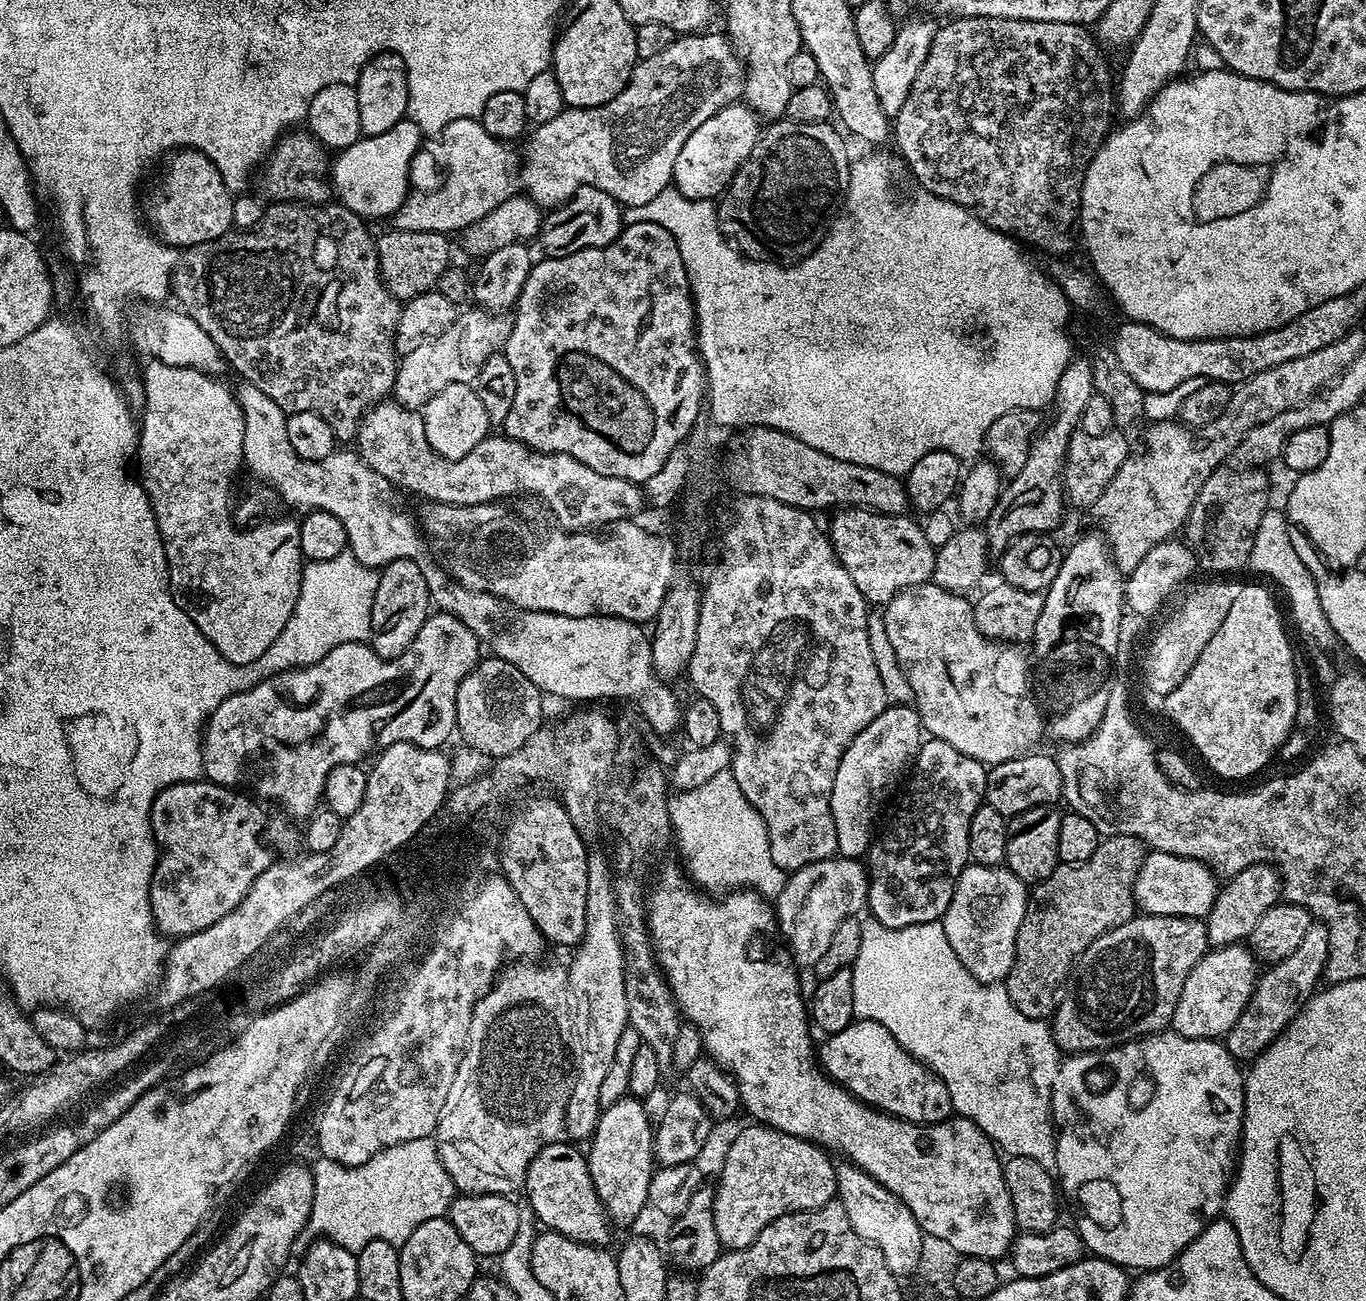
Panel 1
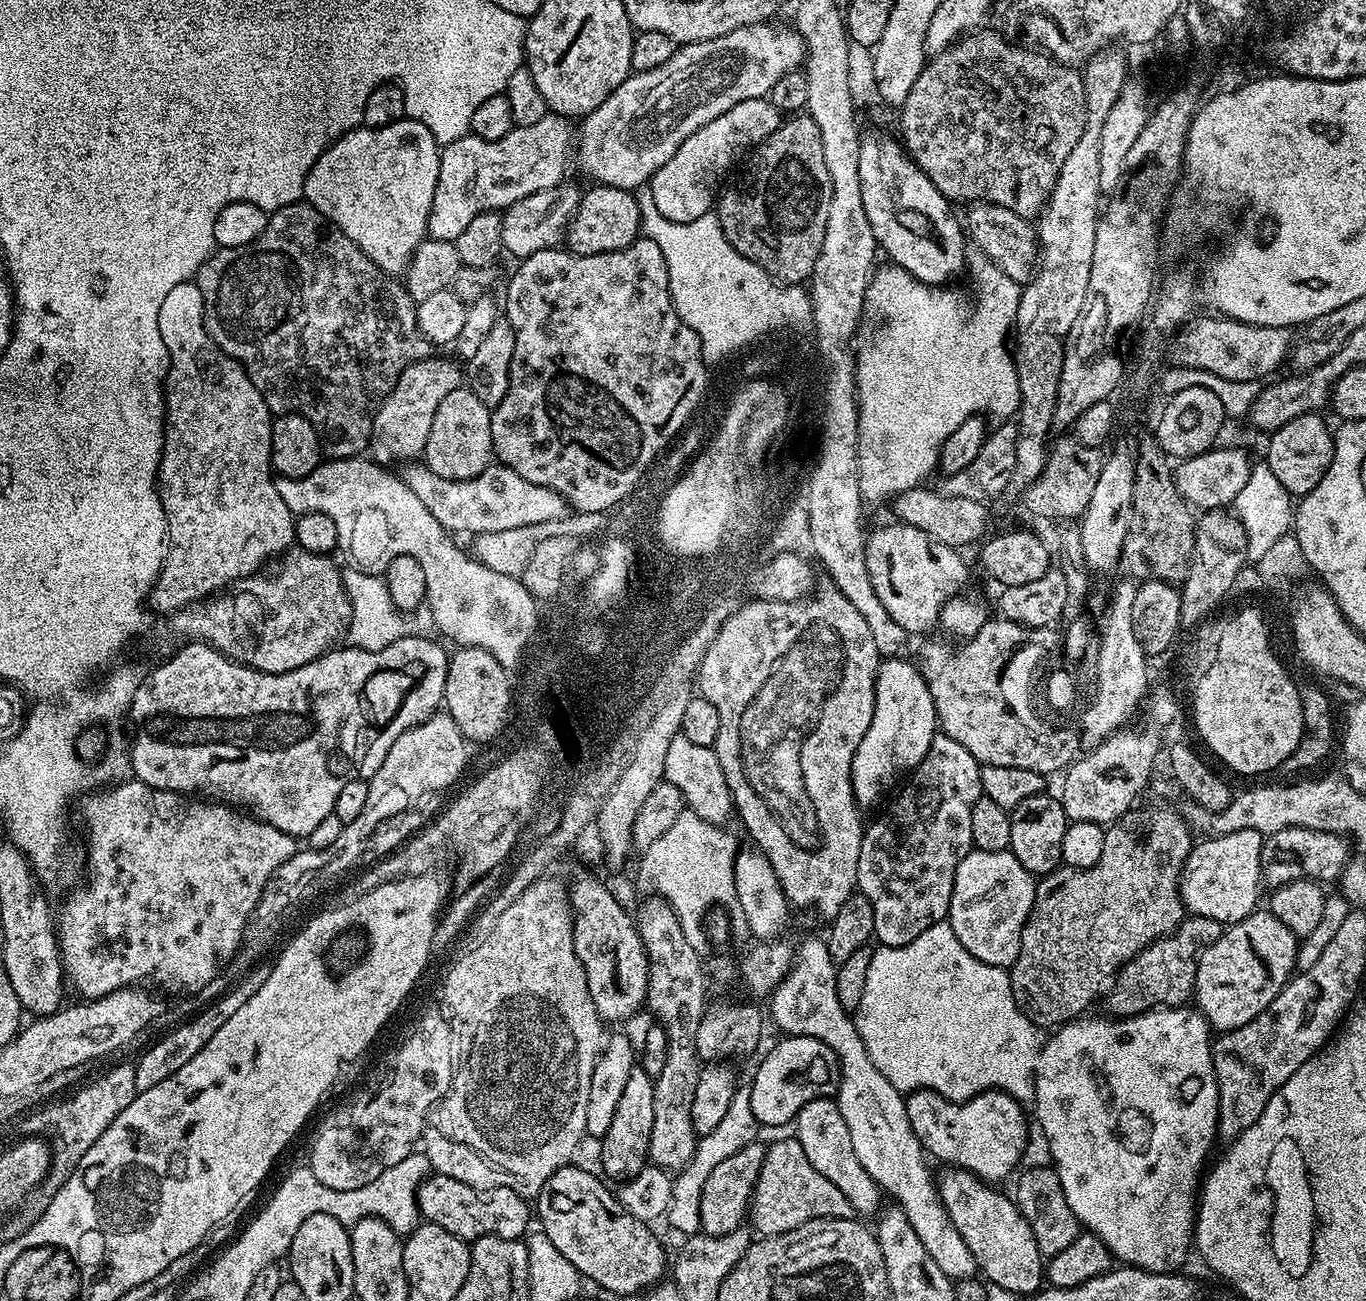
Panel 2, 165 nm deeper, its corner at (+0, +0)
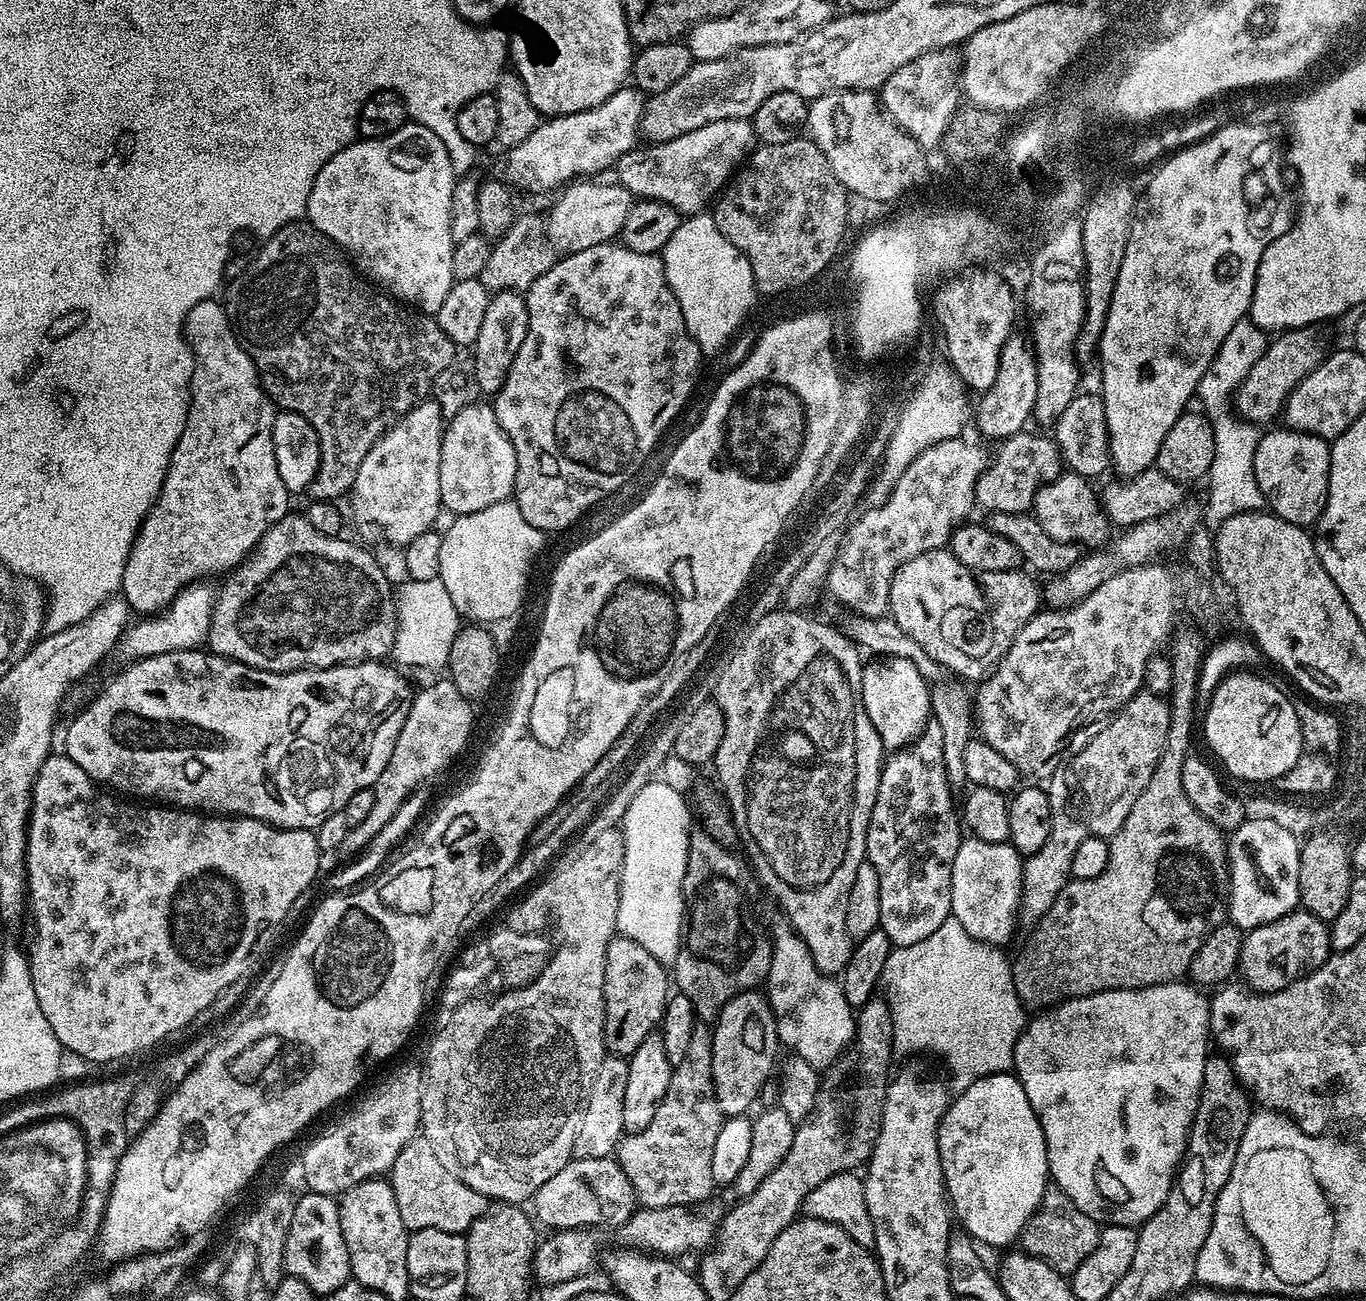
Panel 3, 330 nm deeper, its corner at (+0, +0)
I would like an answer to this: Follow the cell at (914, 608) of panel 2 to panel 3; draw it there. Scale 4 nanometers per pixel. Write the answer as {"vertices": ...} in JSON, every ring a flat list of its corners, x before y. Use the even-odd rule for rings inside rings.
{"vertices":[[951,551,923,552,910,558,894,574,890,582,890,602,888,612,892,619,934,658,941,669,953,672,964,680,980,682,993,671,993,662,999,661,1014,638,1042,608,1042,592,1031,580,1027,571,1014,572,981,572,978,579,972,569,962,566]]}

